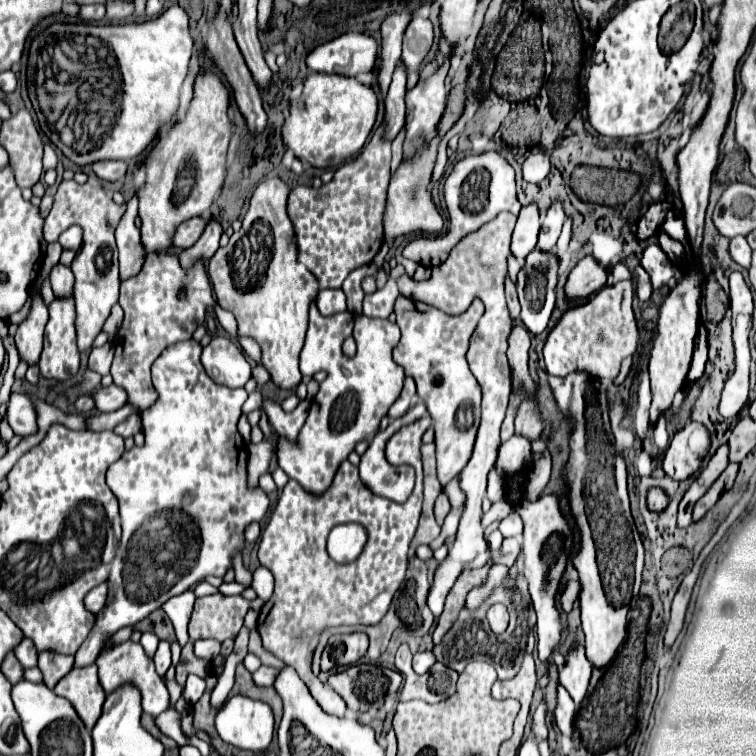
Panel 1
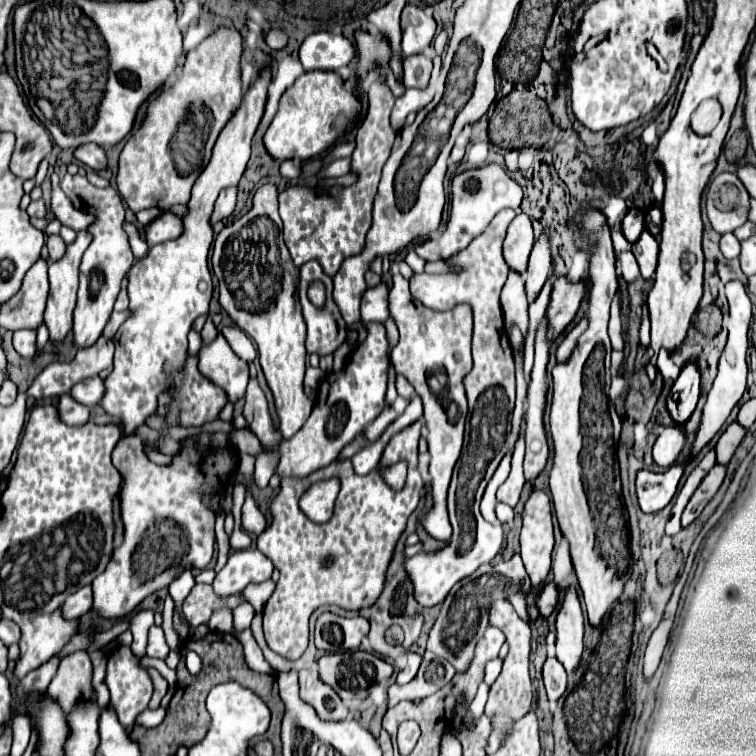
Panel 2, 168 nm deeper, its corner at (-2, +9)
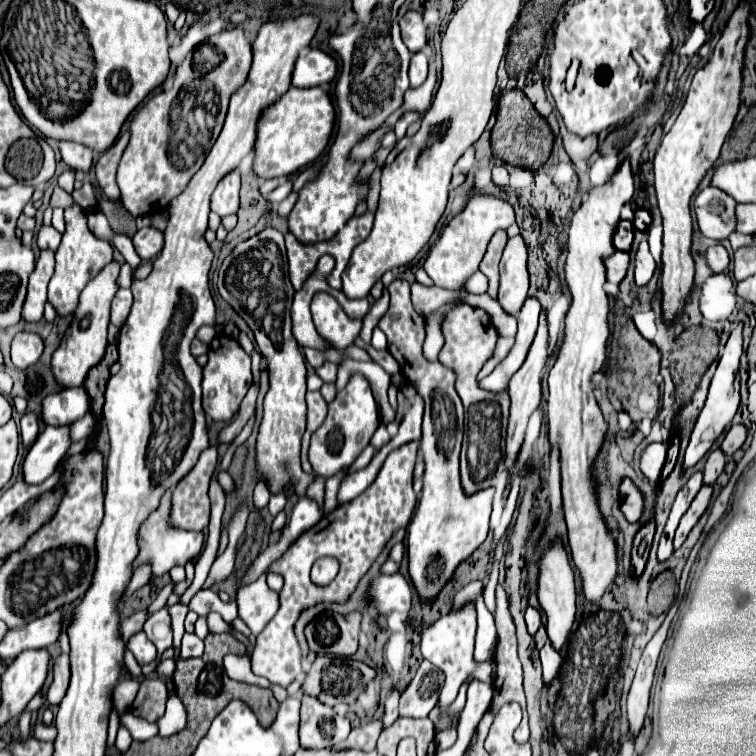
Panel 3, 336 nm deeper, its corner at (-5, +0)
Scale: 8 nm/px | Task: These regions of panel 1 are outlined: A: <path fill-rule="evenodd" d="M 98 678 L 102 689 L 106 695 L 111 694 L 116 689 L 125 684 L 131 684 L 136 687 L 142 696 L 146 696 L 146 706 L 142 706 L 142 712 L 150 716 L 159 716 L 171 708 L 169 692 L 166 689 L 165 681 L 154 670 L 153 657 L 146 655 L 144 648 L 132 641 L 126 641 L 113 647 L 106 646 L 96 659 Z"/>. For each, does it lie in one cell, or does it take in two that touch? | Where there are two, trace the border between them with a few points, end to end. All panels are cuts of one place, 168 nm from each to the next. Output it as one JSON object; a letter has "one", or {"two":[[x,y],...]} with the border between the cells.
{"A":"one"}

